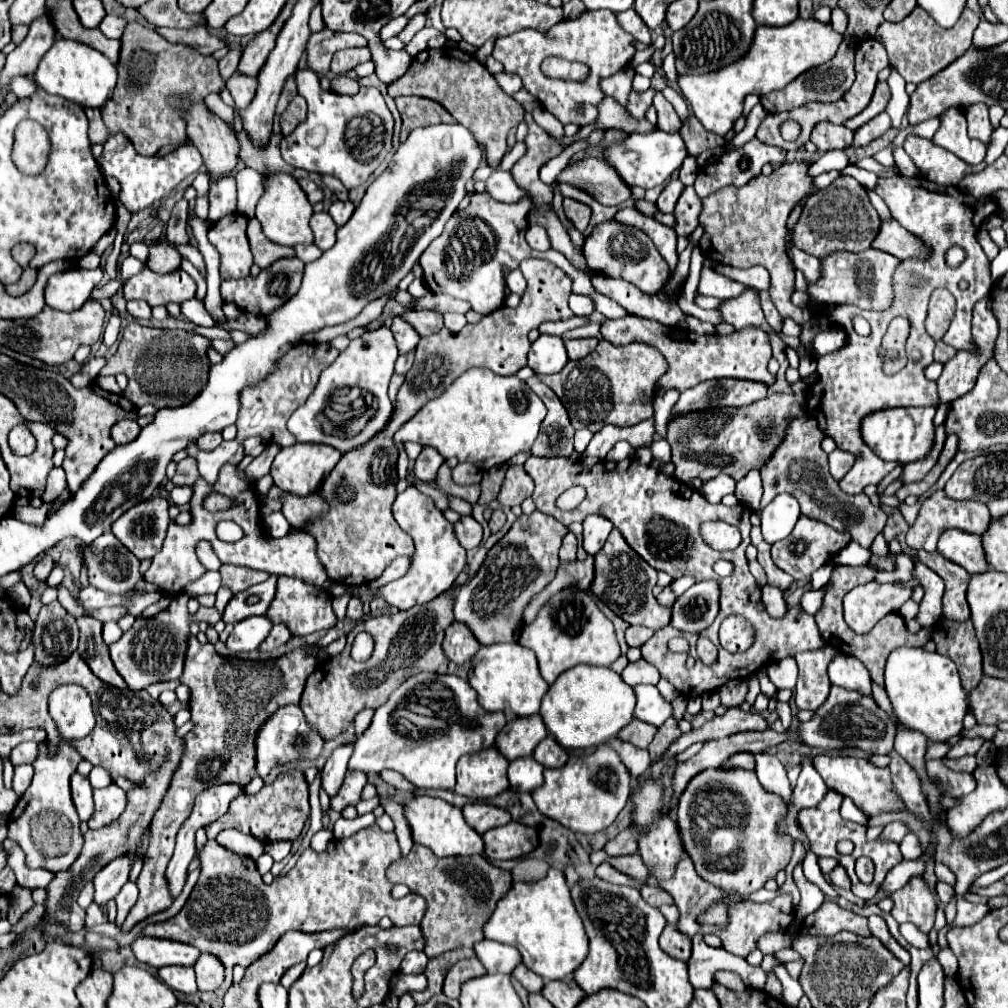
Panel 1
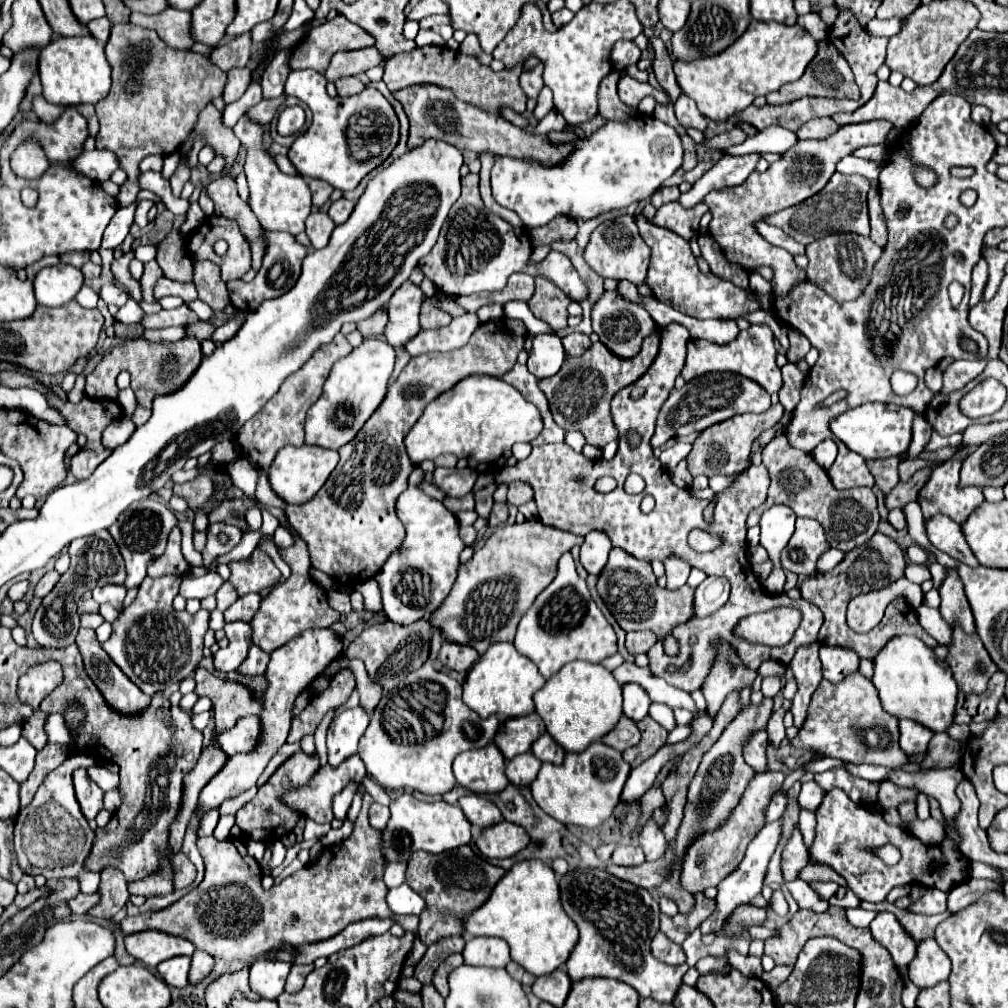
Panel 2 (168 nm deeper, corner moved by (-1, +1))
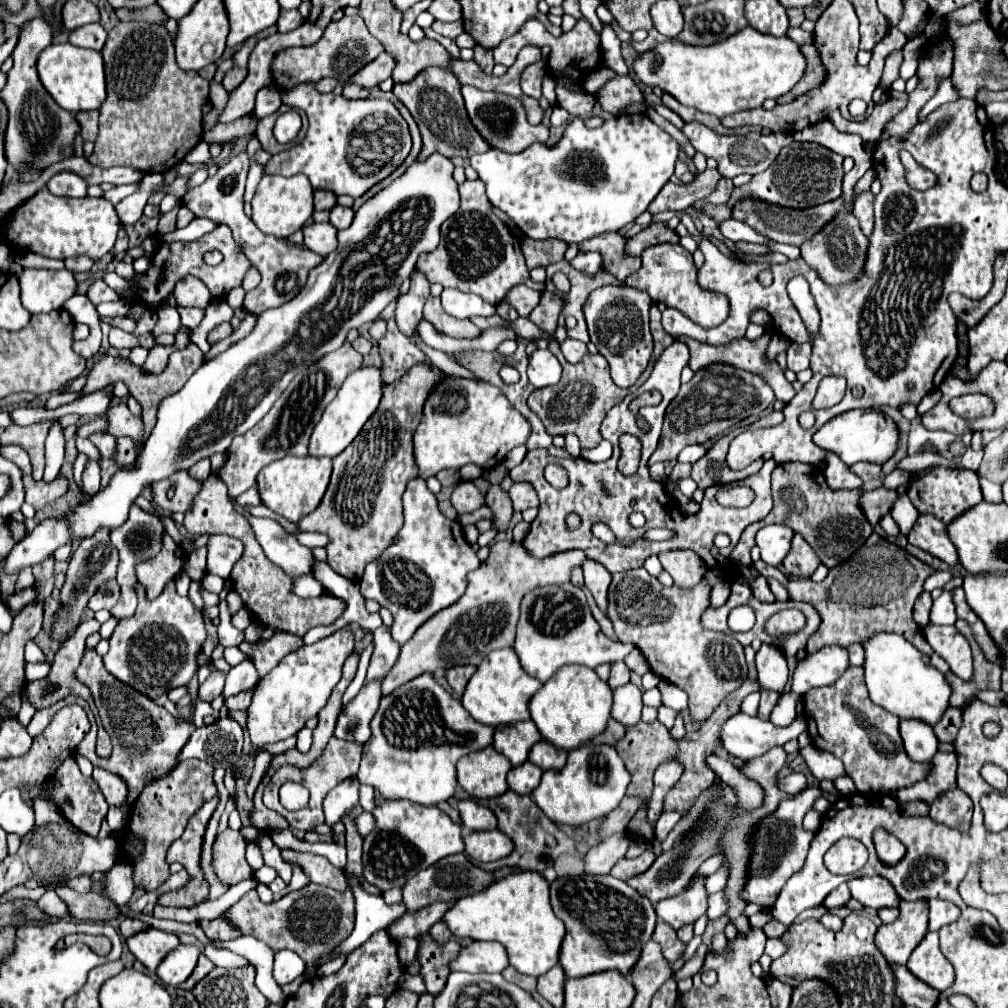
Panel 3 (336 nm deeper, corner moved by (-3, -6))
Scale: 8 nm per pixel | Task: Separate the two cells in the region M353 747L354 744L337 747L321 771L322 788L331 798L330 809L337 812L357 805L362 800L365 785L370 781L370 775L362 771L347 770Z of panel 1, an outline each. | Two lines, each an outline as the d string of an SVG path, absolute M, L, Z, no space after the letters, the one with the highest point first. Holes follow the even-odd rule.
M354 744L337 747L322 768L322 788L330 798L337 795L338 789L341 788L342 781L348 773L347 764L351 758L353 747Z
M348 770L337 795L330 799L330 809L340 812L345 807L357 805L362 800L361 794L368 781L370 781L370 775L362 771Z

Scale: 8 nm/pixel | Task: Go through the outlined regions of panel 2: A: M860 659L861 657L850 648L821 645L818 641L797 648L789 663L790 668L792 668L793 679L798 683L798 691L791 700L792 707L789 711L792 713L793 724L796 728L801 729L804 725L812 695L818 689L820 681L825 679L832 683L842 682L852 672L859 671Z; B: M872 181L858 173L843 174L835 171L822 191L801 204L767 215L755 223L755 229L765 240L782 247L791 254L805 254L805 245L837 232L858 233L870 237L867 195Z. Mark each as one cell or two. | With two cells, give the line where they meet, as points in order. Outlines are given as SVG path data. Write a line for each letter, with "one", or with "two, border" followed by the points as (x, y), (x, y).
A: two, border (821, 645), (818, 648), (818, 657), (823, 678)
B: two, border (763, 221), (779, 227), (795, 241), (804, 245)

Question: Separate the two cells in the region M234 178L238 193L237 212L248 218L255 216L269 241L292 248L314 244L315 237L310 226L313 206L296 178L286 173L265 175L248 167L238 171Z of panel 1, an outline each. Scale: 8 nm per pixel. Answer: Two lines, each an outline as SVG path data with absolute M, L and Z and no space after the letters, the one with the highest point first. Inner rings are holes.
M245 167L234 176L237 186L237 212L252 218L255 214L257 202L264 193L264 182L269 175Z
M286 173L270 174L264 182L264 193L257 202L255 218L261 224L263 234L278 245L295 248L297 245L314 244L315 237L310 226L313 206L307 200L296 178Z

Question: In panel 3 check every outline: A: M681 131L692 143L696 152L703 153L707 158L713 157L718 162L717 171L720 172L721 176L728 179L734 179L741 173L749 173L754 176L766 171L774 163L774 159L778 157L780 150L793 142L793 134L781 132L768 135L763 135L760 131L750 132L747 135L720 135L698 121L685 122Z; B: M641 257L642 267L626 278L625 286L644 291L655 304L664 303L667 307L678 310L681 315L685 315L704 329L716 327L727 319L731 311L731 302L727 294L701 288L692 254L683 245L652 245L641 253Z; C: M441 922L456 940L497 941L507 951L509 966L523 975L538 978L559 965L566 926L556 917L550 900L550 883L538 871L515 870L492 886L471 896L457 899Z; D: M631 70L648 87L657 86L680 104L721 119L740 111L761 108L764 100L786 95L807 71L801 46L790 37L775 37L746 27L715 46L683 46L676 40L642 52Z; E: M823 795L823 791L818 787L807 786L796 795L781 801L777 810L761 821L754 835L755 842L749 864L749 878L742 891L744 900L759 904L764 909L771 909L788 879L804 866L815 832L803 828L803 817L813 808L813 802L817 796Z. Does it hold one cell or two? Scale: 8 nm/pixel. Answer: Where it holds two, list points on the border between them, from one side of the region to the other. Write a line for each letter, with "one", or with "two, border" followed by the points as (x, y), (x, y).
A: one
B: one
C: one
D: one
E: one

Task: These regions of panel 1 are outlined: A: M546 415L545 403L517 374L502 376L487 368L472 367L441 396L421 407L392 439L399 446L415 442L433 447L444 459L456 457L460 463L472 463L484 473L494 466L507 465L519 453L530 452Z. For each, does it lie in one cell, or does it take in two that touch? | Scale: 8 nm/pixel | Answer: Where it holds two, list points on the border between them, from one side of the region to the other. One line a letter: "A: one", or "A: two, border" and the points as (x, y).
A: one

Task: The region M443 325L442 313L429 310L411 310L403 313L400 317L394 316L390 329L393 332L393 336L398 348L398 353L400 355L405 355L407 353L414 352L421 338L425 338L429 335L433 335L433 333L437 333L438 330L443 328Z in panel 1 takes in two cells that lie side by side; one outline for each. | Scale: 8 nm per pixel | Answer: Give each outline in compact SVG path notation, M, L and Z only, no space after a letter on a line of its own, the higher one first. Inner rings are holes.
M411 310L403 313L400 317L404 318L404 321L407 321L409 325L412 325L421 338L437 333L444 325L442 313L436 311Z
M394 316L390 327L400 355L414 352L421 337L404 318Z

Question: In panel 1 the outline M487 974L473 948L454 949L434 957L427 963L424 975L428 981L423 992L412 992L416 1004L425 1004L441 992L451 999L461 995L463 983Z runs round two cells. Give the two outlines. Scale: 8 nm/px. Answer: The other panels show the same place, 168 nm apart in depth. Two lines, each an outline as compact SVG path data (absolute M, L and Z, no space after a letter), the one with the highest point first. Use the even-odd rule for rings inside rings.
M473 948L454 949L431 959L424 972L428 981L427 989L423 992L412 992L416 1004L425 1004L431 997L439 995L442 992L445 976L451 966L468 958L476 958Z
M478 958L463 959L451 966L445 976L442 993L451 999L458 999L461 995L463 983L487 974L485 967Z

